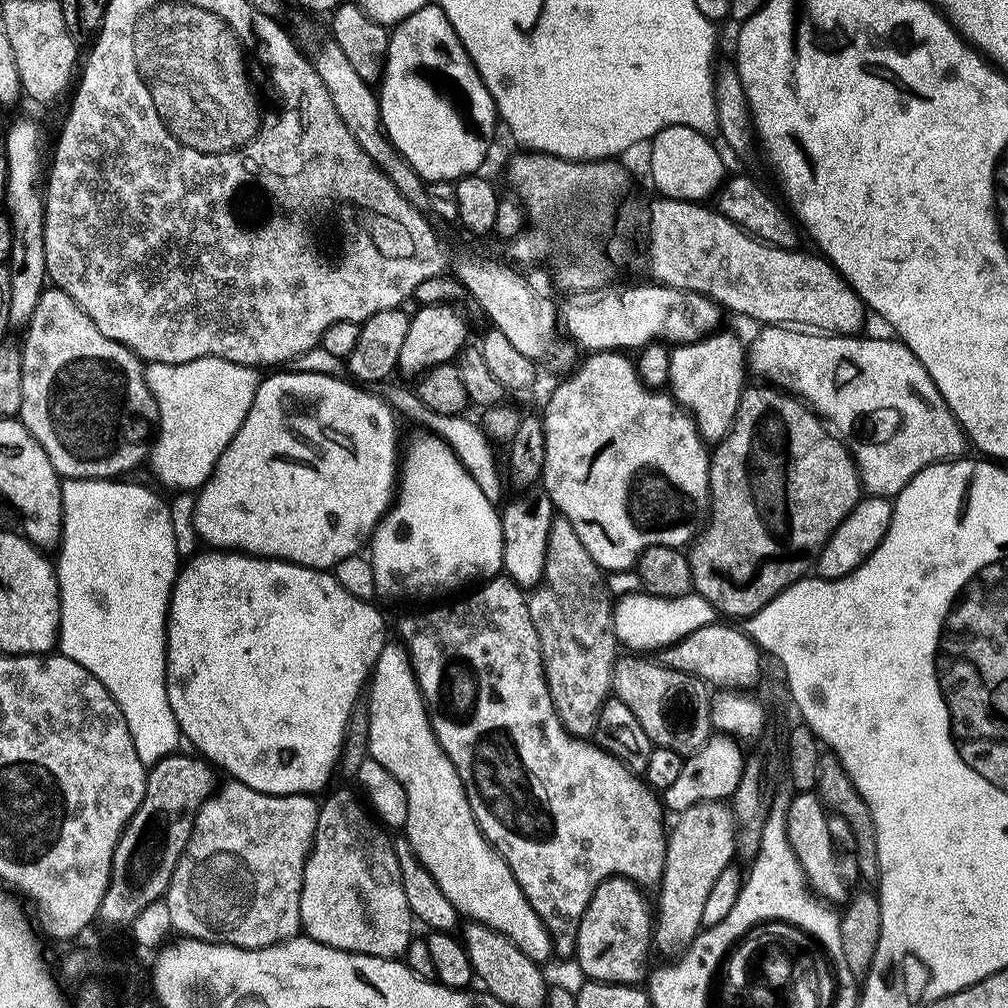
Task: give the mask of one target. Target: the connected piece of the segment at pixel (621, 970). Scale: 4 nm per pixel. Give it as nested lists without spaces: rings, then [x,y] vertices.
[[[613,878],[607,880],[602,887],[600,887],[594,894],[594,898],[590,902],[590,906],[586,910],[586,914],[582,918],[580,923],[580,929],[578,930],[578,938],[576,939],[576,955],[574,957],[575,963],[580,963],[580,968],[585,972],[589,981],[596,981],[604,984],[620,984],[620,985],[635,985],[640,986],[644,983],[644,975],[648,972],[648,951],[651,953],[654,948],[654,912],[648,909],[648,900],[644,896],[639,884],[636,884],[632,880],[622,880],[619,878]]]

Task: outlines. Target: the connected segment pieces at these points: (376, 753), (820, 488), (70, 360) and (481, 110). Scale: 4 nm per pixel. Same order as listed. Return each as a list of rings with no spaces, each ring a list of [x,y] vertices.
[[[388,651],[379,653],[380,661],[374,664],[374,671],[370,676],[370,691],[367,693],[367,696],[369,695],[367,755],[378,761],[405,788],[406,798],[409,799],[406,839],[411,842],[412,849],[416,851],[416,857],[420,859],[422,866],[426,866],[426,870],[434,874],[434,882],[442,886],[442,894],[446,894],[448,901],[456,907],[456,911],[465,921],[490,926],[490,930],[510,938],[510,942],[514,942],[514,946],[518,946],[518,950],[522,950],[526,958],[530,958],[535,964],[547,965],[547,960],[553,959],[554,949],[542,918],[538,918],[534,906],[530,906],[510,866],[482,834],[472,813],[462,778],[434,734],[432,718],[426,711],[420,686],[414,679],[411,667],[407,663],[400,664],[399,658]]]
[[[760,386],[764,388],[745,387],[744,397],[740,403],[740,409],[736,420],[732,424],[732,431],[720,444],[715,445],[711,463],[711,485],[710,497],[710,523],[708,532],[696,540],[694,551],[696,557],[691,557],[691,579],[698,582],[704,576],[699,591],[712,601],[716,609],[722,610],[723,615],[737,616],[741,622],[761,612],[774,598],[784,593],[785,588],[796,583],[805,575],[804,567],[808,564],[808,556],[815,557],[824,548],[835,532],[845,520],[851,515],[862,501],[862,473],[843,439],[837,438],[830,431],[829,425],[821,417],[817,416],[811,408],[795,396],[789,396],[787,392],[775,386]]]
[[[55,286],[49,287],[38,302],[37,312],[32,318],[32,323],[26,329],[26,335],[28,337],[24,340],[24,357],[22,357],[24,365],[22,410],[19,419],[30,430],[33,438],[42,446],[42,450],[46,450],[50,462],[54,462],[56,473],[61,478],[67,478],[68,480],[116,480],[117,478],[127,477],[124,475],[127,472],[134,471],[147,456],[149,459],[150,449],[153,447],[154,437],[158,432],[160,411],[148,385],[148,373],[144,361],[139,356],[134,355],[126,346],[106,338],[106,334],[102,334],[102,330],[98,330],[98,326],[94,326],[94,322],[90,322],[88,315],[77,306],[74,298],[70,298]]]
[[[439,6],[418,10],[418,14],[395,25],[378,99],[380,120],[388,133],[388,141],[428,184],[450,184],[475,176],[487,162],[492,152],[492,139],[496,136],[496,124],[498,128],[496,103],[490,90],[486,90],[486,82],[482,82],[470,54],[466,54],[454,26],[450,26],[450,18],[446,18]]]

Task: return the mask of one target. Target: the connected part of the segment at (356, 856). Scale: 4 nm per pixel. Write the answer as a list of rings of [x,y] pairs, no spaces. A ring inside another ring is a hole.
[[[336,792],[328,801],[323,801],[316,845],[312,847],[304,875],[302,932],[307,939],[327,948],[383,960],[400,960],[412,944],[414,917],[410,902],[406,902],[406,886],[402,886],[402,870],[393,837],[387,836],[389,833],[361,804],[352,792]]]

